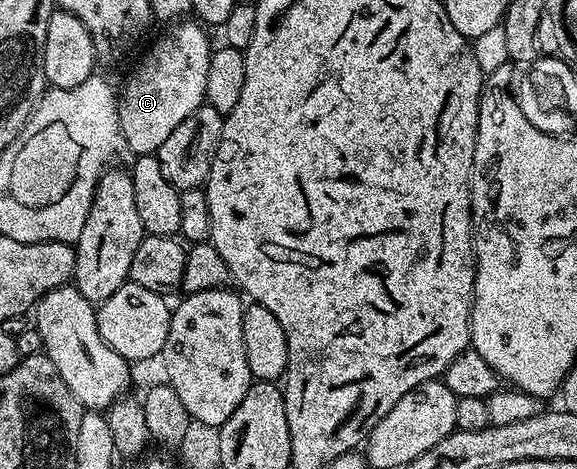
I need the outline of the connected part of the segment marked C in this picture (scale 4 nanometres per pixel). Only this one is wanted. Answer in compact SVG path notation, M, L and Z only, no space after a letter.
M189 20L174 24L170 33L163 34L119 89L119 127L125 140L124 148L130 149L133 155L156 154L163 139L205 101L211 44L204 33L206 30L196 20Z

